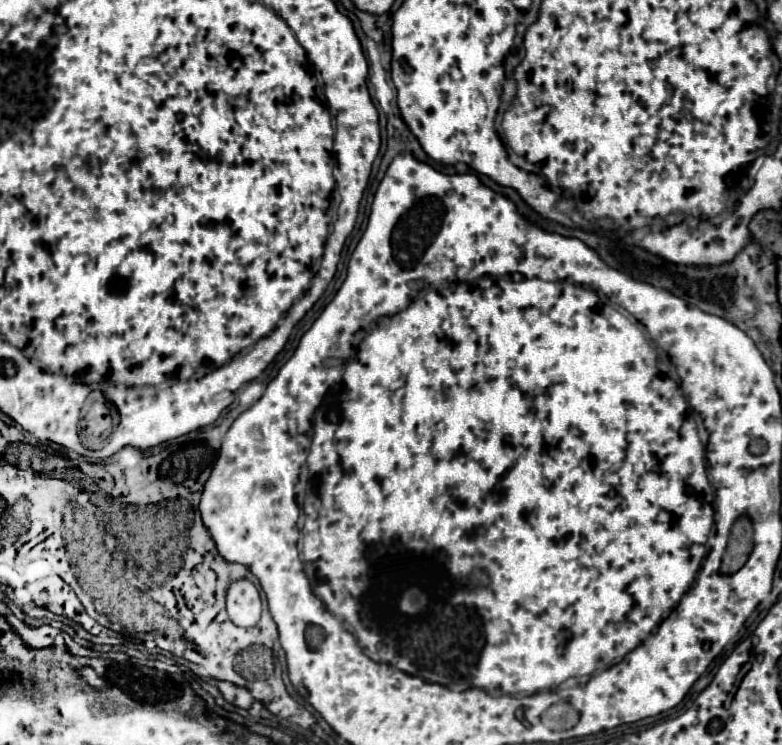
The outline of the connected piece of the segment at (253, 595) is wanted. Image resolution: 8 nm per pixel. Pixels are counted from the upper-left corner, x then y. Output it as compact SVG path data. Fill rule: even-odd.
M241 579L229 587L227 613L237 627L253 627L259 623L261 599L257 587L251 581Z

